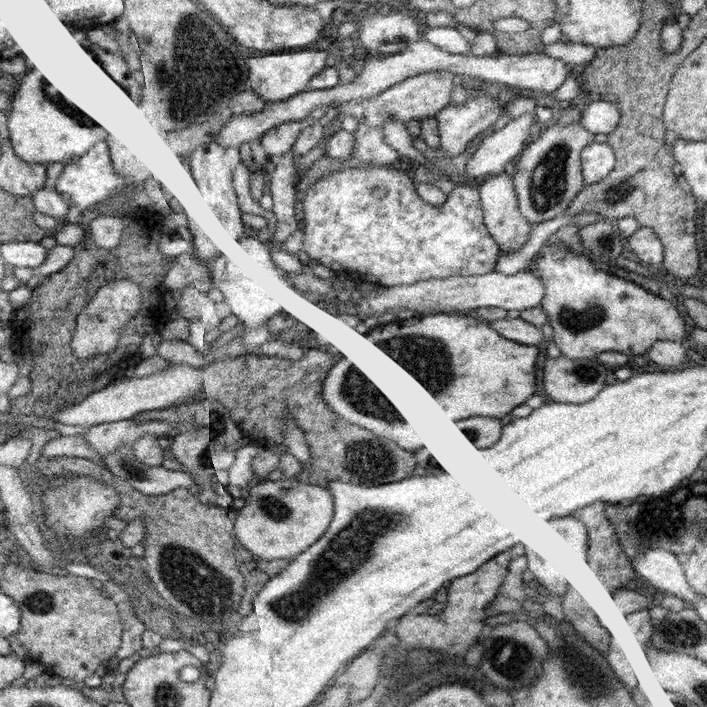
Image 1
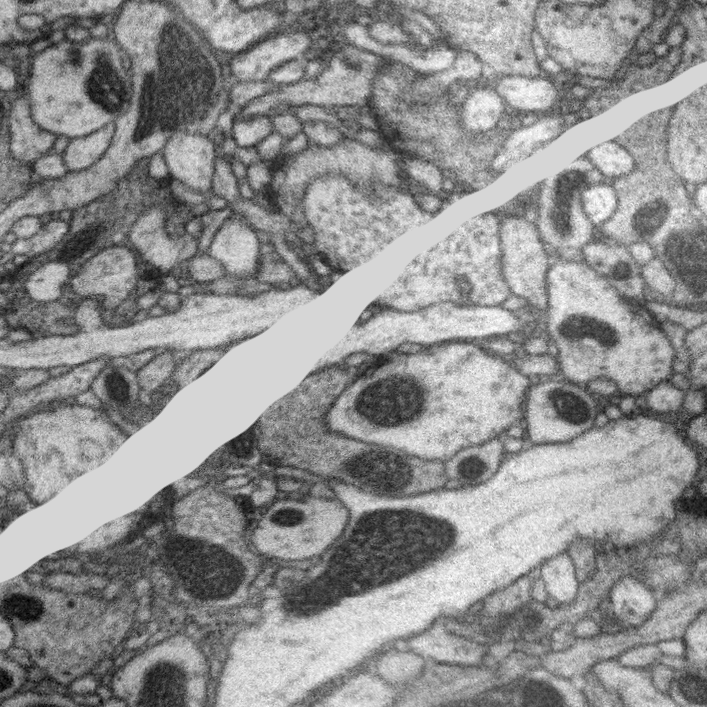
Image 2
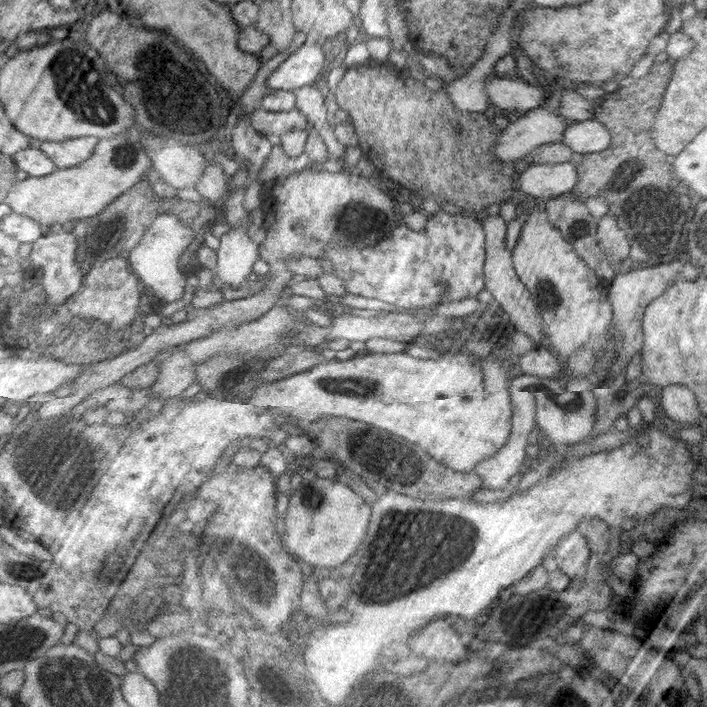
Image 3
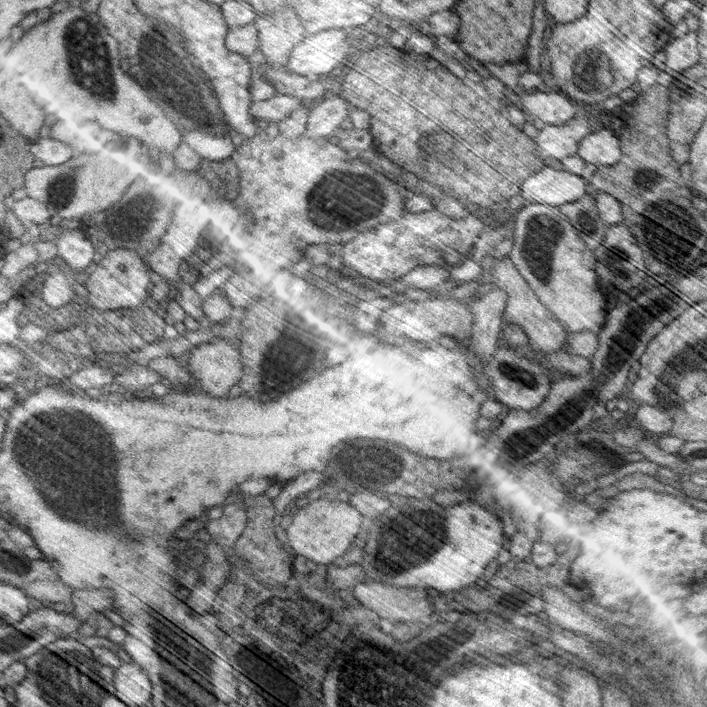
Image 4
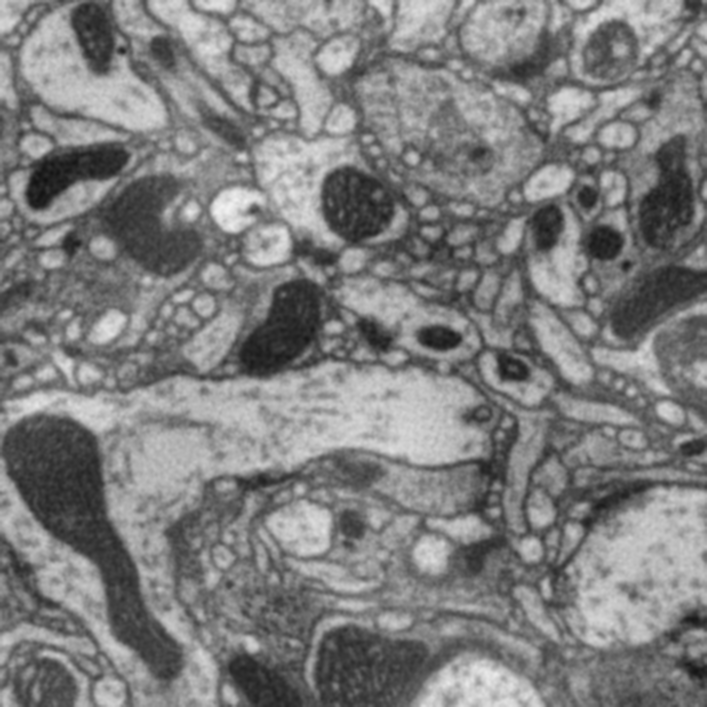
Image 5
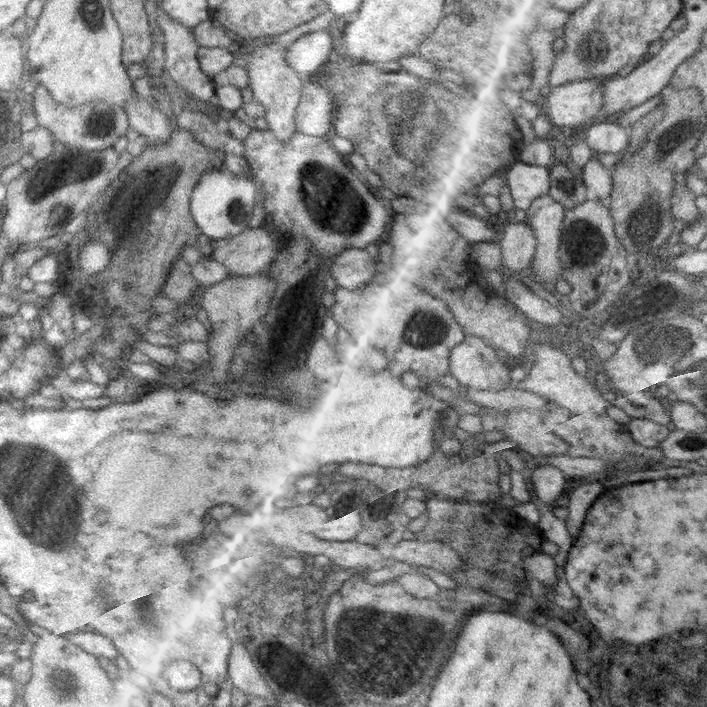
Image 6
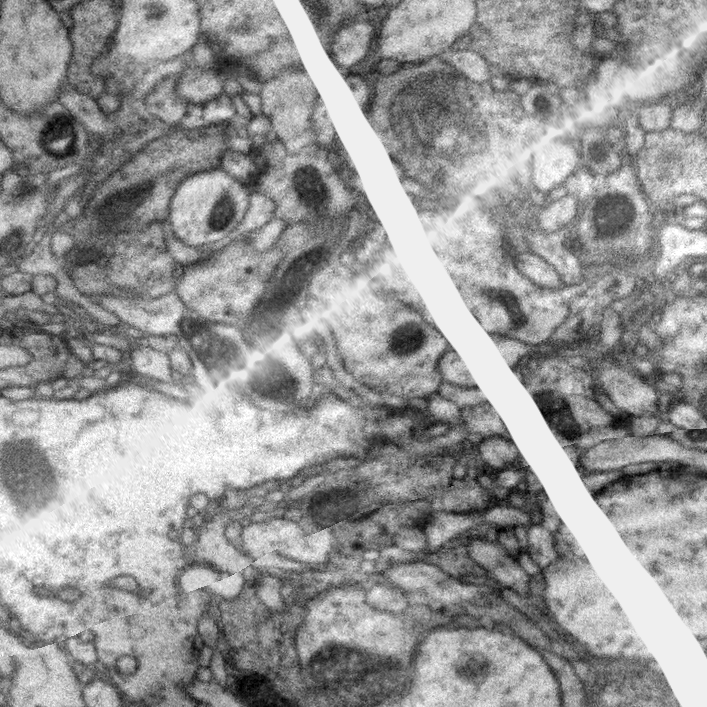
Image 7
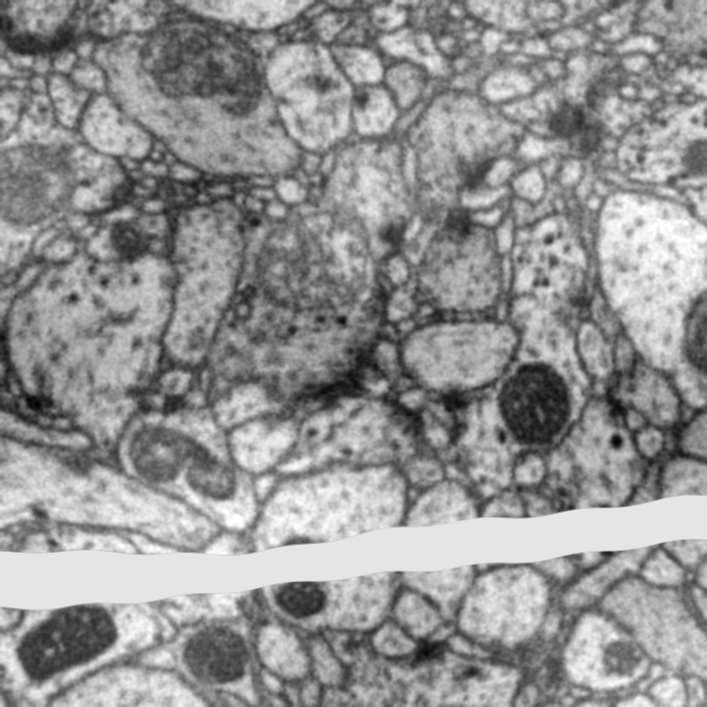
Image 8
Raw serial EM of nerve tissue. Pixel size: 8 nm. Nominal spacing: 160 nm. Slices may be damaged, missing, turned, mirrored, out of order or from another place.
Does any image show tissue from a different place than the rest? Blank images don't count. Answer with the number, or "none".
8

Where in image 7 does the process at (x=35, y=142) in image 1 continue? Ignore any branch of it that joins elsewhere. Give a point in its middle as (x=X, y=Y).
(x=30, y=58)

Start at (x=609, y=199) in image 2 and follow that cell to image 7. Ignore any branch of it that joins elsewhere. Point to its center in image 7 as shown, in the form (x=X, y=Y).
(x=552, y=165)

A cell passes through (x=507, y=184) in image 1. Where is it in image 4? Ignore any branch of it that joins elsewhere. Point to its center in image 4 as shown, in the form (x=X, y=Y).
(x=524, y=309)

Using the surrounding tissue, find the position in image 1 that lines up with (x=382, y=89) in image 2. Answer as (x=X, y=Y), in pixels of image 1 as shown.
(x=398, y=86)

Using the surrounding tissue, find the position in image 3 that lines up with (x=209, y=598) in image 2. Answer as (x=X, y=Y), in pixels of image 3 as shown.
(x=242, y=607)

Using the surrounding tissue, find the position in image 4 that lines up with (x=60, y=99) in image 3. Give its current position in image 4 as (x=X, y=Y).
(x=68, y=84)

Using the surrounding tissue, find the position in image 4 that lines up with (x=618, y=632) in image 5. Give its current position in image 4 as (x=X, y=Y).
(x=628, y=611)

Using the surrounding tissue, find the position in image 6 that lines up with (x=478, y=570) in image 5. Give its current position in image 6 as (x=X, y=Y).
(x=501, y=551)

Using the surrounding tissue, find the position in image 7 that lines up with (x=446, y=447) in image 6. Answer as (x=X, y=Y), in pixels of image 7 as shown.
(x=447, y=454)

